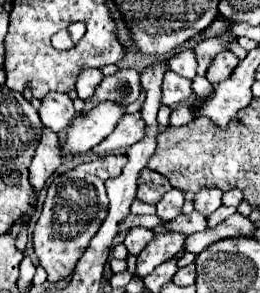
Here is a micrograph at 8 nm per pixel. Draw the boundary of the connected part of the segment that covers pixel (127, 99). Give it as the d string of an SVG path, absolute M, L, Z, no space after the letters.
M121 69L115 75L105 77L101 81L101 85L97 87L95 95L91 99L87 99L83 113L93 109L103 99L113 99L127 107L129 103L133 103L139 97L139 83L141 83L141 75L135 69Z

